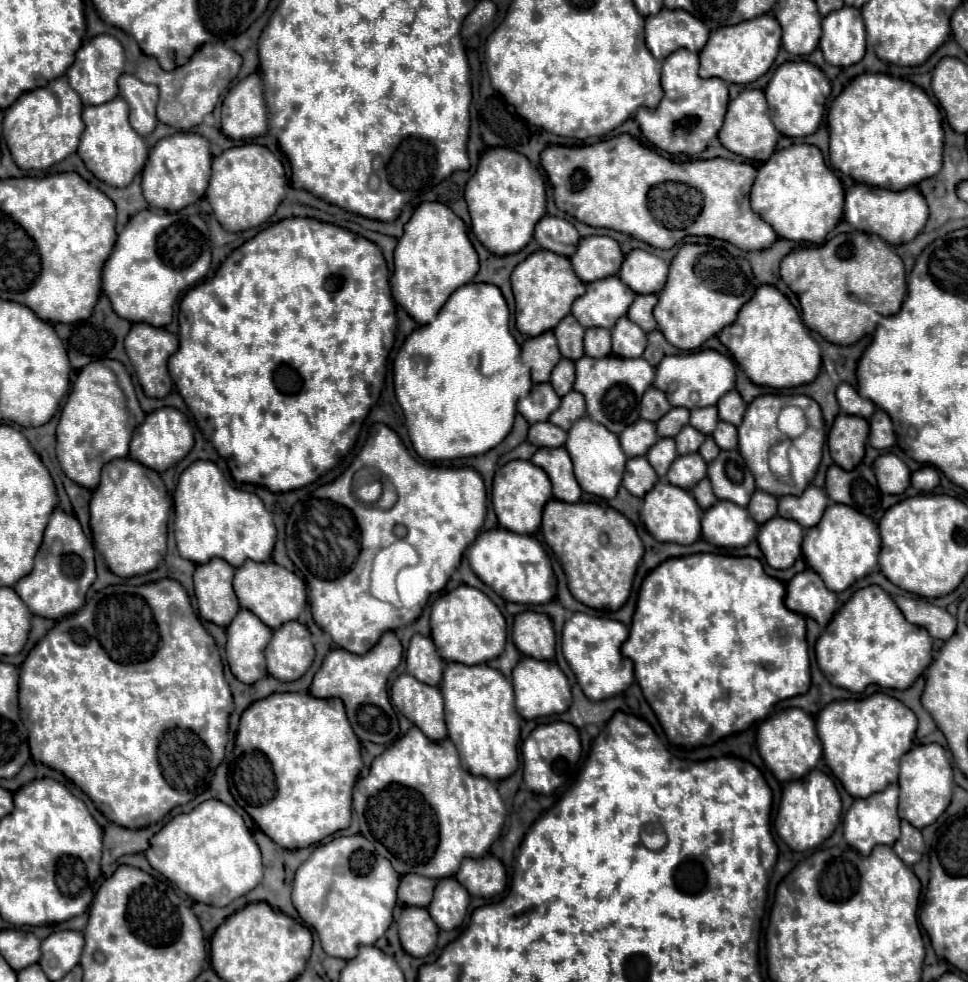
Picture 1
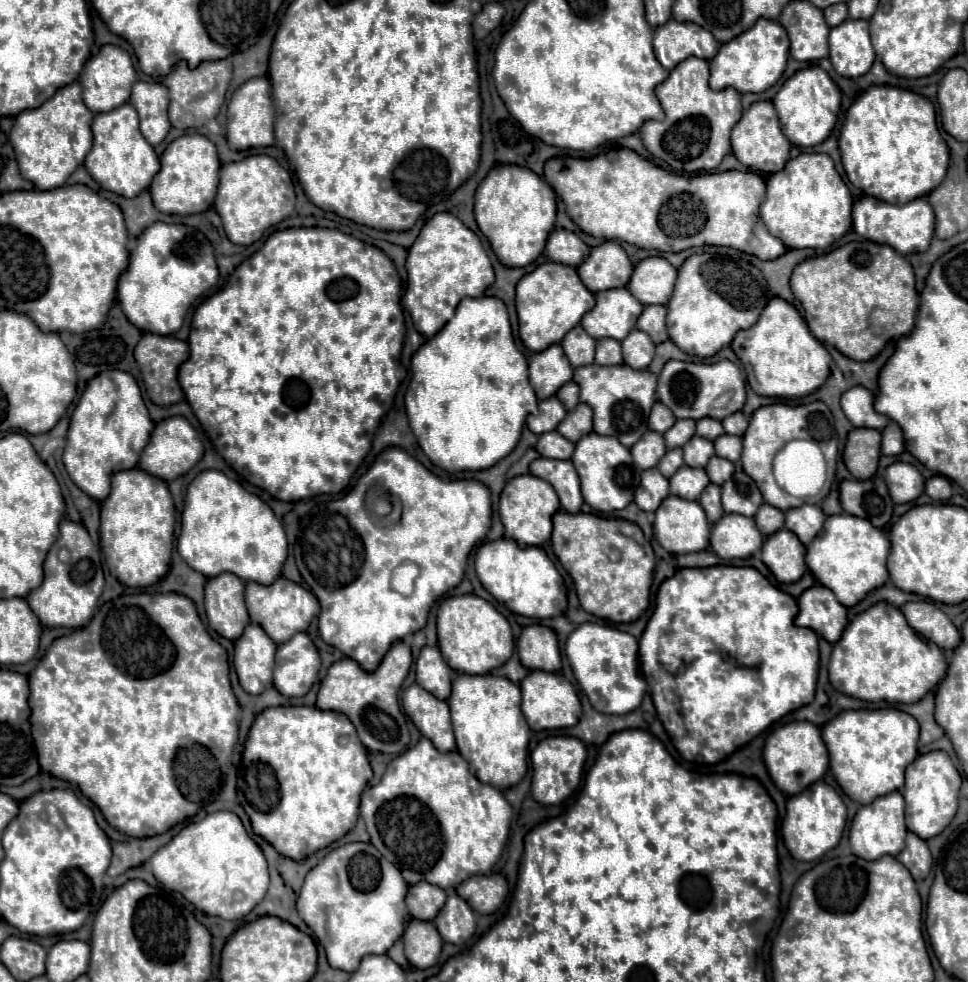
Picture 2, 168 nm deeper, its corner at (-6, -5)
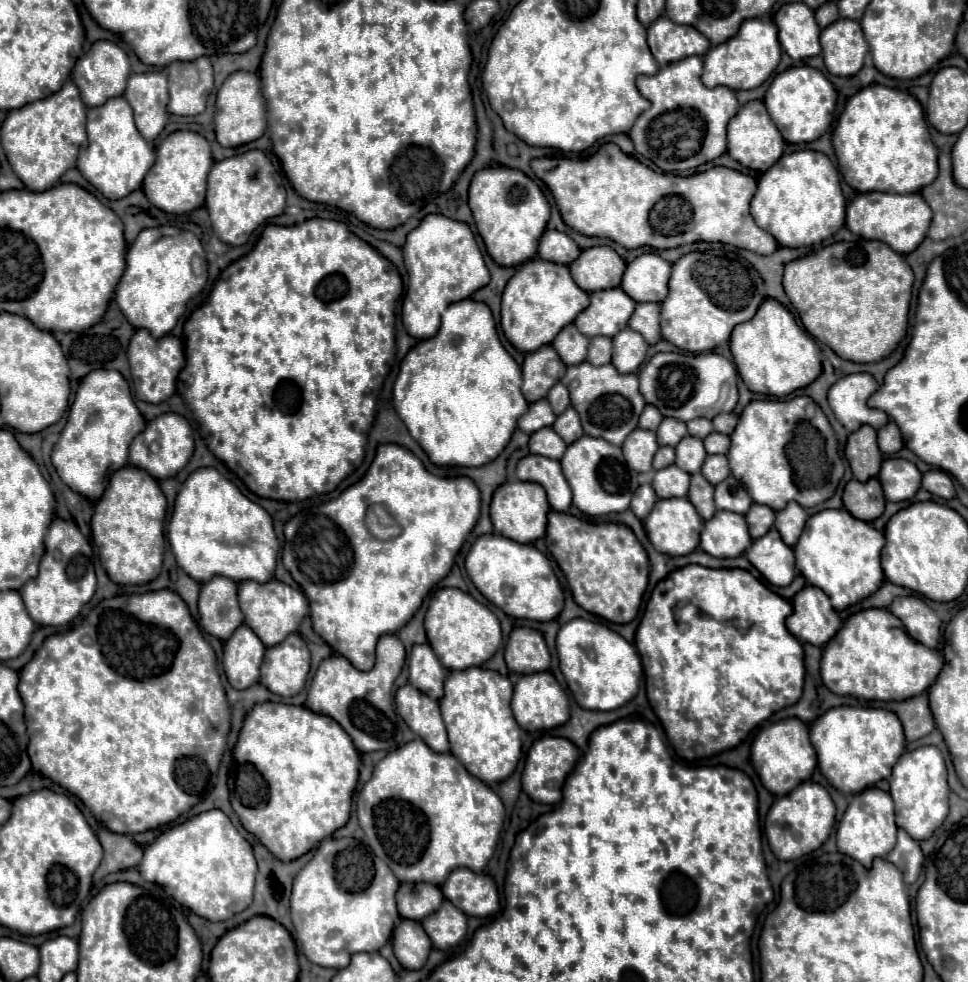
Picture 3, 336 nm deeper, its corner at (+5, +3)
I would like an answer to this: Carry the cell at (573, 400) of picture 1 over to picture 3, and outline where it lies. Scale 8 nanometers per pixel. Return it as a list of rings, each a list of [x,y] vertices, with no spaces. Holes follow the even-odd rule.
[[[568,406],[566,412],[556,418],[556,422],[554,422],[552,428],[562,436],[562,440],[564,440],[566,444],[578,440],[578,438],[584,434],[582,424],[580,424],[580,418],[578,418],[578,412],[576,412],[572,406]]]

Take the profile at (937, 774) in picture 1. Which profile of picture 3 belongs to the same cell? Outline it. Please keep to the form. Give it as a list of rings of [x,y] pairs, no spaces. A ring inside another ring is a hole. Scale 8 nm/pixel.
[[[920,746],[904,752],[890,776],[890,796],[896,806],[896,824],[914,840],[926,840],[948,814],[948,774],[942,752],[936,746]]]

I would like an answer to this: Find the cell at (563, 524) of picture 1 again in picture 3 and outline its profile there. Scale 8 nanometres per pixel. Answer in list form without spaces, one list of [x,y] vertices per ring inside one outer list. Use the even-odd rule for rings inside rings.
[[[550,510],[546,546],[564,572],[576,604],[604,620],[626,624],[636,618],[648,586],[648,556],[634,532],[624,524],[592,524],[572,514]]]

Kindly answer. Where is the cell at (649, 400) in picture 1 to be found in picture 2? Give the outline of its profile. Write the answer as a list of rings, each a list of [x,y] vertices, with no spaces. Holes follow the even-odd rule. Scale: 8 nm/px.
[[[655,402],[651,416],[649,416],[649,430],[665,434],[665,430],[669,430],[673,426],[673,422],[675,422],[673,412],[667,406],[661,406],[661,402]]]

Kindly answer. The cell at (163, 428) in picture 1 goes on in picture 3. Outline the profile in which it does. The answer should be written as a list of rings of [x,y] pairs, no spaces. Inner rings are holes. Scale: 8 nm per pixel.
[[[170,412],[150,420],[146,424],[146,430],[142,430],[138,438],[134,438],[134,442],[130,444],[130,464],[146,470],[156,480],[164,480],[174,476],[178,470],[182,470],[190,460],[192,452],[194,452],[194,438],[188,420],[180,414]]]

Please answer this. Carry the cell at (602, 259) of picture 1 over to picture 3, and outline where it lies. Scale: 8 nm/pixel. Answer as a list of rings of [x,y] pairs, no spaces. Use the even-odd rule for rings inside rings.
[[[594,246],[582,250],[568,268],[582,290],[594,292],[620,286],[626,262],[610,246]]]

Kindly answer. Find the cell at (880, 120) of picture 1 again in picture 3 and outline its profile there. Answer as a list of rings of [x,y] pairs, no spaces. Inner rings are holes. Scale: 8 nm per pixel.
[[[872,84],[856,92],[846,102],[846,108],[838,118],[838,124],[832,132],[832,144],[844,182],[858,192],[920,192],[938,176],[938,150],[930,138],[924,110],[914,96],[896,88]]]

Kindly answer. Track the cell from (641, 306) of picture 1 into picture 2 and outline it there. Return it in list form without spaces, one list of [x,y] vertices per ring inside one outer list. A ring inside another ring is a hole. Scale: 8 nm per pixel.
[[[645,306],[641,318],[637,320],[637,328],[647,332],[653,338],[655,344],[661,344],[661,342],[667,340],[665,316],[667,316],[665,306]]]

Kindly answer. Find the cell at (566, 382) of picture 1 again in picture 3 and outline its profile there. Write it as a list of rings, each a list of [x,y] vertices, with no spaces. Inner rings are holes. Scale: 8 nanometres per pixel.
[[[562,382],[554,384],[546,398],[548,398],[548,402],[550,402],[550,406],[552,406],[552,410],[554,410],[556,416],[562,414],[570,406],[570,394],[568,394],[568,390],[566,390],[566,386]]]

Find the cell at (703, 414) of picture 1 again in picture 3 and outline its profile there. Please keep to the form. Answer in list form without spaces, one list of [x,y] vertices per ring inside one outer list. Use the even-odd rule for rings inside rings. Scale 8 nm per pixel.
[[[696,418],[696,420],[690,420],[688,422],[688,434],[694,436],[694,438],[706,438],[710,432],[712,432],[712,422],[708,418]]]

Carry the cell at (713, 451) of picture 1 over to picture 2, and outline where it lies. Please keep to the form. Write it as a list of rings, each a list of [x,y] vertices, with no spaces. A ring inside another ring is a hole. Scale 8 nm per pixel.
[[[713,456],[713,458],[709,460],[709,464],[705,466],[705,470],[707,470],[707,476],[709,476],[709,480],[711,480],[713,484],[723,486],[723,484],[733,476],[735,464],[729,462],[729,460],[725,460],[725,458]]]

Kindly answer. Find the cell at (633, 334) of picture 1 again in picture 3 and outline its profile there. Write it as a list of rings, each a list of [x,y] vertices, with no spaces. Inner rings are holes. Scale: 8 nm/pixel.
[[[626,328],[626,330],[620,330],[612,338],[612,342],[614,342],[614,352],[612,352],[614,368],[622,374],[636,372],[642,360],[646,358],[646,350],[648,350],[646,340],[638,332]]]

